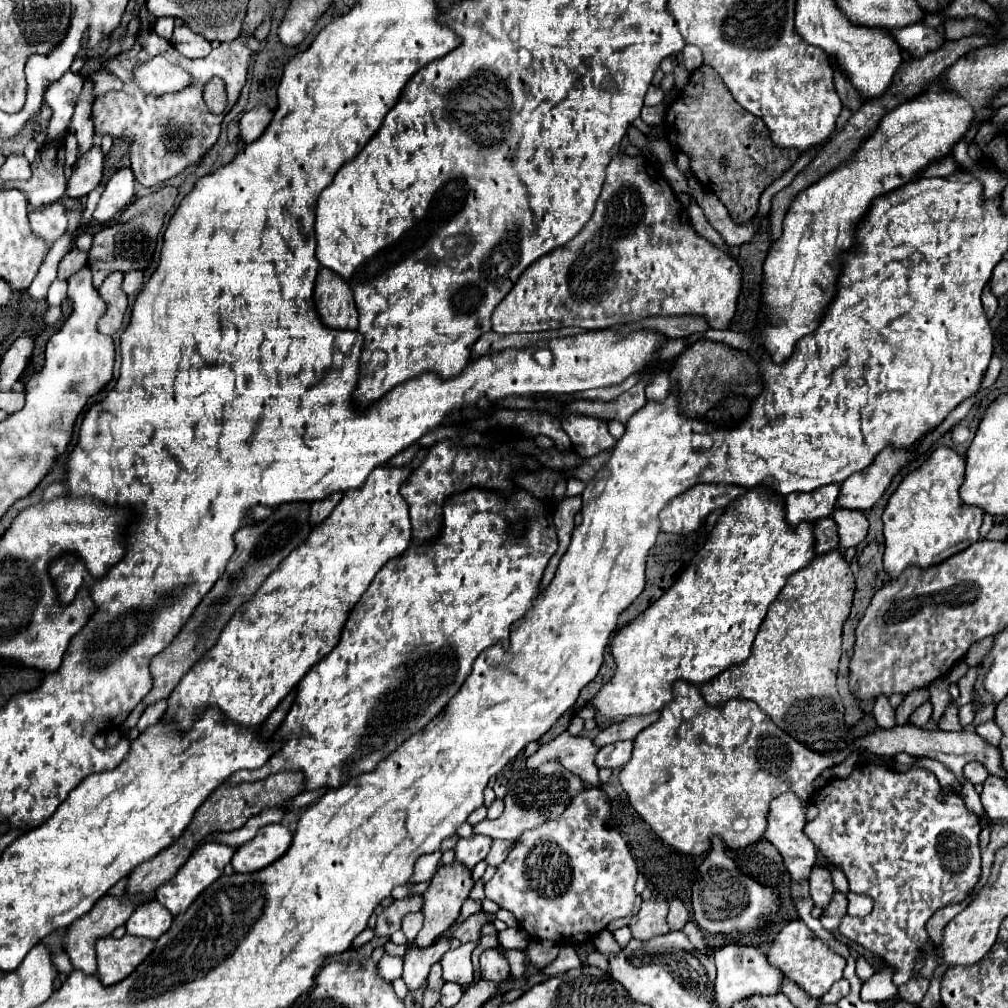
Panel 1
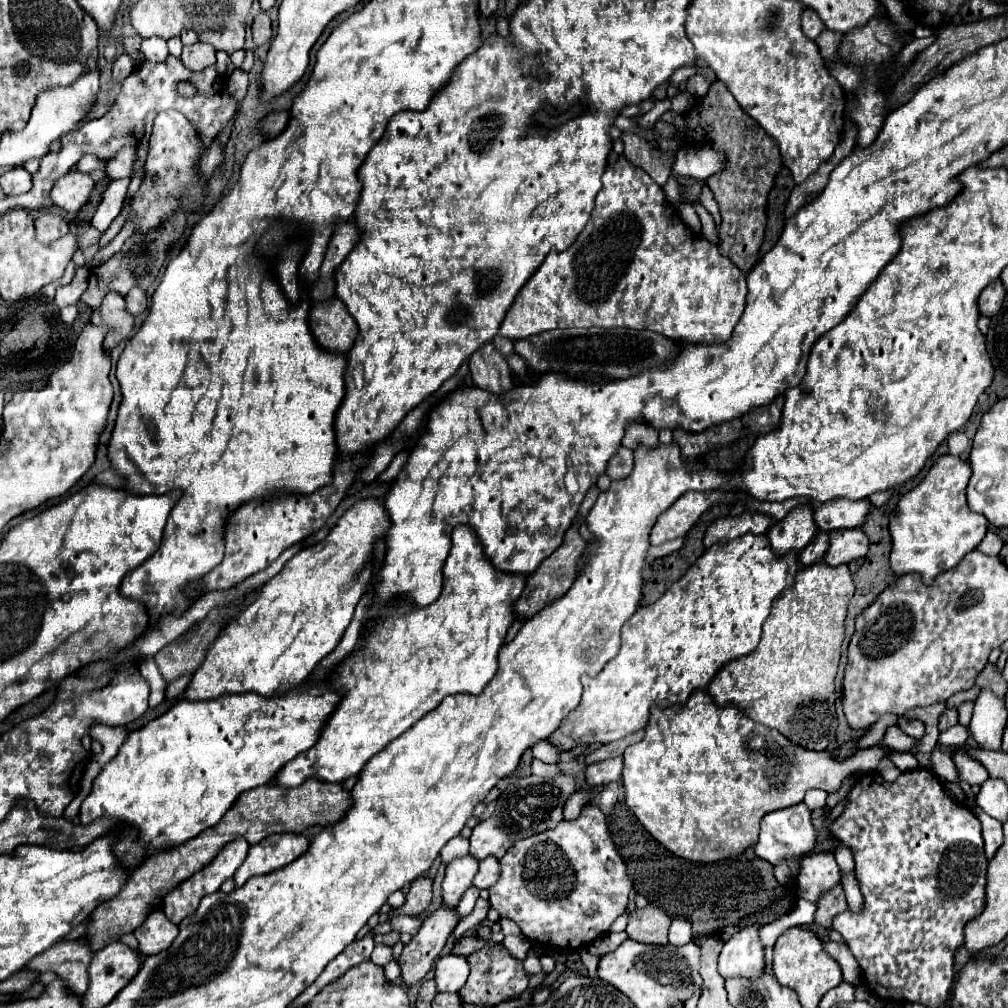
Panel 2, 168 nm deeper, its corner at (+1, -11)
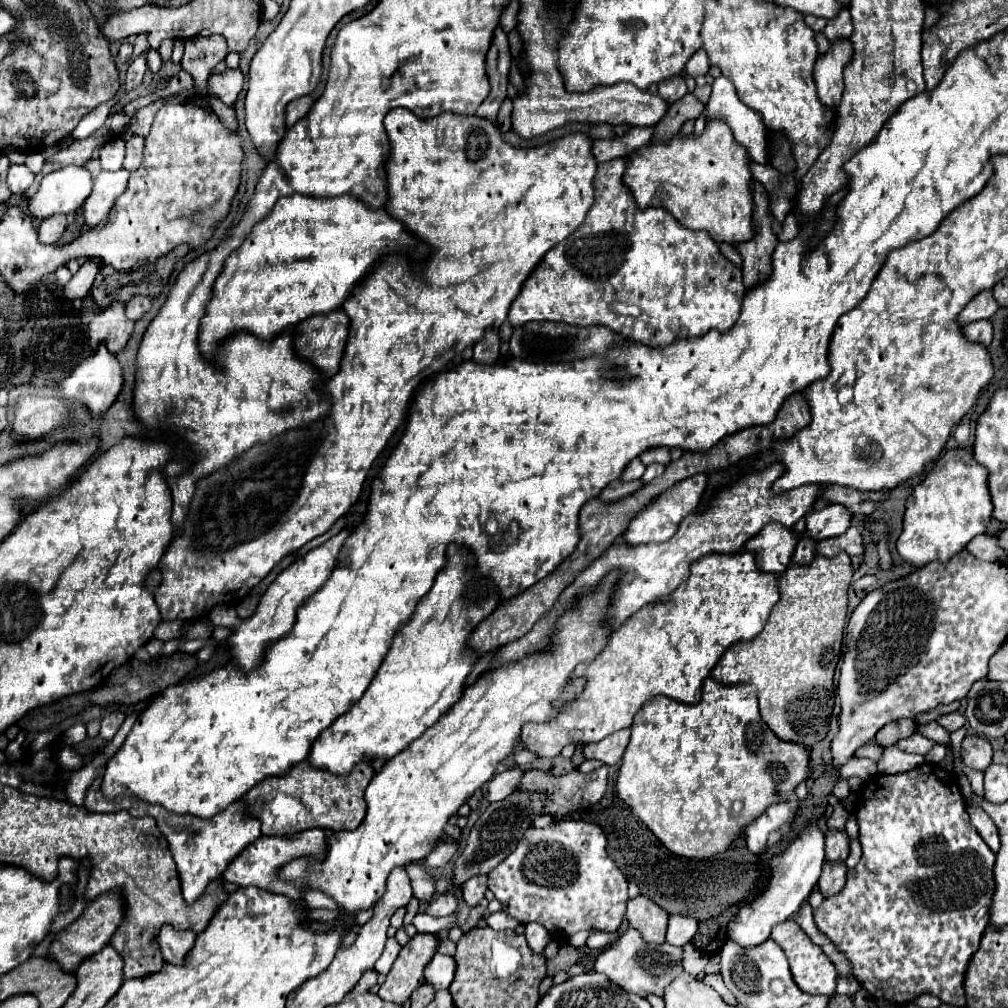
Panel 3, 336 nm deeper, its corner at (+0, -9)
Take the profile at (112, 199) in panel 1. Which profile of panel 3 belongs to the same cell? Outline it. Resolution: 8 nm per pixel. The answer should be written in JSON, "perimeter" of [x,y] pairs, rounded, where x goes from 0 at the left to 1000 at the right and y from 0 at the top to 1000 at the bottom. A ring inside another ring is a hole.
{"perimeter":[[[124,167],[116,171],[100,169],[98,175],[92,177],[92,190],[82,202],[84,222],[88,226],[96,224],[96,220],[100,220],[106,214],[106,210],[114,202],[114,196],[118,196],[118,192],[122,192],[122,188],[126,187],[126,179],[128,171]]]}

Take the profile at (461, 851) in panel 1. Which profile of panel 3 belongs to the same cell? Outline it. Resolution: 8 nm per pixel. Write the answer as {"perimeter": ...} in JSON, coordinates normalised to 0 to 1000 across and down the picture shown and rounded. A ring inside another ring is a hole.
{"perimeter":[[[439,887],[439,889],[434,889],[422,905],[430,911],[438,911],[438,909],[447,909],[451,901],[453,901],[453,891],[449,887]]]}

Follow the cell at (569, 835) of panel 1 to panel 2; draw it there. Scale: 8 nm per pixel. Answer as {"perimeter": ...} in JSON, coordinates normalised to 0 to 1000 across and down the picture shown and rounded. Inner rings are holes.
{"perimeter":[[[581,798],[571,813],[558,813],[548,823],[536,825],[522,833],[514,833],[500,847],[496,859],[498,865],[494,875],[484,881],[486,899],[496,909],[508,911],[516,919],[518,927],[530,937],[573,942],[601,927],[607,915],[623,903],[627,873],[603,827],[601,810],[593,800]]]}

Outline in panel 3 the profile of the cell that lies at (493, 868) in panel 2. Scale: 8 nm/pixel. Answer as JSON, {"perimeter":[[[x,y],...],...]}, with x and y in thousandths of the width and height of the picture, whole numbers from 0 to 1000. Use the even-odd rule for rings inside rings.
{"perimeter":[[[471,869],[459,877],[459,893],[465,901],[471,901],[483,883],[483,869]]]}

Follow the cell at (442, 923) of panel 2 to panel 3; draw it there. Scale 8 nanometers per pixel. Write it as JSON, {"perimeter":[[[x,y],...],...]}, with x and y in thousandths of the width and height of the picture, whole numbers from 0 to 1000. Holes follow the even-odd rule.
{"perimeter":[[[414,927],[400,938],[398,946],[394,948],[390,960],[384,966],[384,972],[376,980],[376,988],[384,994],[402,996],[412,980],[416,980],[420,970],[420,960],[434,944],[436,931],[432,927]]]}

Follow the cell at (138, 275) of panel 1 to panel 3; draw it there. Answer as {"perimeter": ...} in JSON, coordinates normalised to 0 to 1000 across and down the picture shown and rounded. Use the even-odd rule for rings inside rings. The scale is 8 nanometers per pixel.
{"perimeter":[[[132,294],[126,300],[126,315],[138,317],[144,310],[148,310],[148,306],[150,306],[150,296],[146,296],[146,294]]]}

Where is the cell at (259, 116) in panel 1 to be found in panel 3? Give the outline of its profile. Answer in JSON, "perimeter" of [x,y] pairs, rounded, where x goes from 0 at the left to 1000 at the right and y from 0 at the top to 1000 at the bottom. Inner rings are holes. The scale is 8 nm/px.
{"perimeter":[[[301,95],[301,97],[291,99],[291,101],[285,105],[285,125],[289,125],[289,123],[293,123],[295,119],[299,119],[299,117],[307,111],[307,107],[311,105],[311,101],[313,101],[311,95]]]}

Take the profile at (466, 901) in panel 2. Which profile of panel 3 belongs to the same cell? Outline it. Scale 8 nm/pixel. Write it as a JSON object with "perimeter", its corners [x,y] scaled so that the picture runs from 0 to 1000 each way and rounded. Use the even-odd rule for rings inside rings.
{"perimeter":[[[416,905],[410,913],[410,919],[414,921],[416,927],[430,927],[430,925],[438,925],[438,923],[443,923],[451,917],[451,909],[445,909],[445,911],[426,911],[424,907]]]}

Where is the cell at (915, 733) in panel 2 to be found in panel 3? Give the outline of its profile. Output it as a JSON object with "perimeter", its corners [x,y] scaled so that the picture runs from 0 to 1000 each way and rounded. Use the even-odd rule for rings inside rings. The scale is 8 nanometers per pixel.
{"perimeter":[[[902,714],[900,716],[882,716],[880,720],[876,720],[876,724],[872,724],[872,728],[868,728],[868,736],[874,740],[874,742],[882,742],[882,740],[888,740],[890,734],[894,732],[900,732],[908,726],[908,714]]]}

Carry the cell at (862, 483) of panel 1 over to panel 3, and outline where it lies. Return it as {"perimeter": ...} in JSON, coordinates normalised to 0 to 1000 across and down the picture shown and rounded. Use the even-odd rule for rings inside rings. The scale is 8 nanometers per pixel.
{"perimeter":[[[822,500],[814,506],[807,506],[799,512],[799,528],[807,536],[826,534],[836,530],[844,522],[844,508],[834,500]]]}

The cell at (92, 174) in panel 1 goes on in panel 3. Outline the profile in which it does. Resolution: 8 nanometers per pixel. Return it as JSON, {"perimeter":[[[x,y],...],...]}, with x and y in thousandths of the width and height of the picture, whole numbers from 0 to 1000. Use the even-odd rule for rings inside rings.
{"perimeter":[[[66,165],[47,173],[39,188],[27,196],[27,208],[33,216],[45,218],[53,212],[76,210],[90,192],[90,173],[78,165]]]}

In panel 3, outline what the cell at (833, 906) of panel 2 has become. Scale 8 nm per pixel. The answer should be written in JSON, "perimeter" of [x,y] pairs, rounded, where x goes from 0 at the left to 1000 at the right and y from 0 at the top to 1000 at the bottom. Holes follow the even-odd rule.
{"perimeter":[[[820,855],[816,859],[816,867],[813,873],[813,883],[816,885],[818,891],[824,887],[830,887],[838,879],[838,869],[840,869],[840,859],[838,855]]]}

